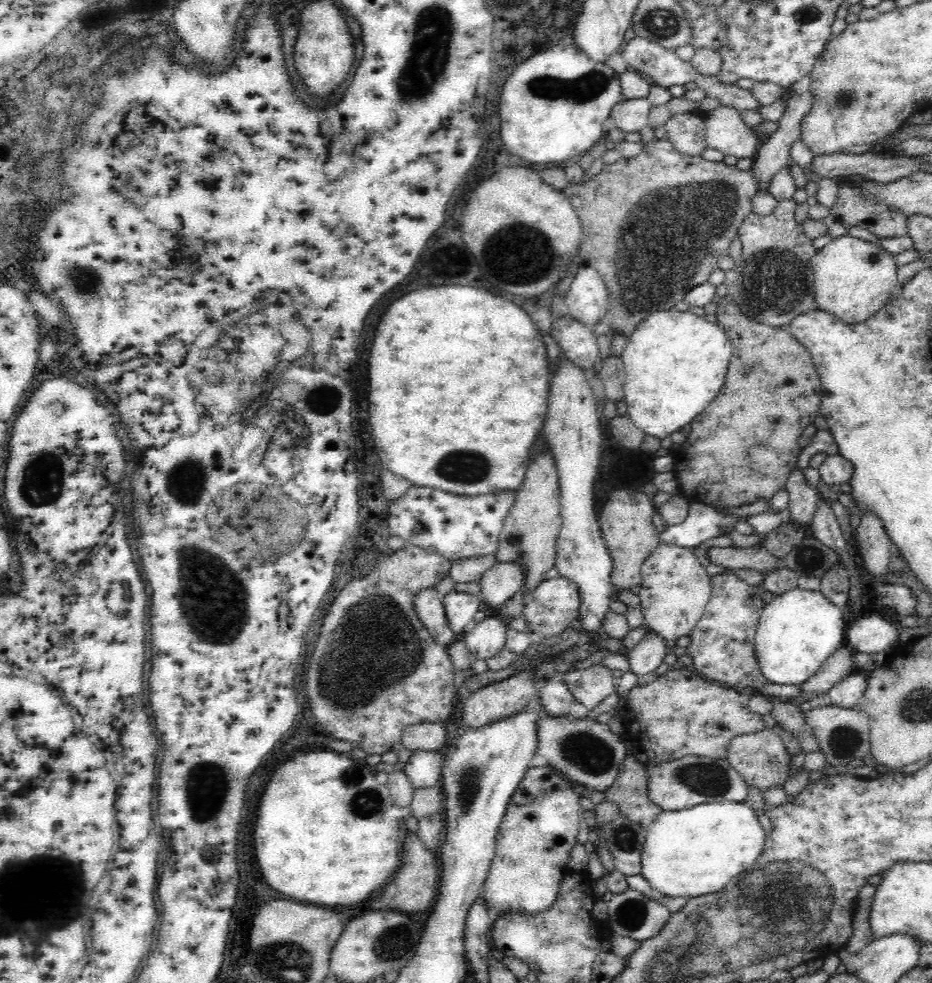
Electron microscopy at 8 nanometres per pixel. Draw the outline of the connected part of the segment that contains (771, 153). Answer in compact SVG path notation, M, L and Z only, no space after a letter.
M810 90L802 95L785 97L786 110L777 120L778 126L768 136L766 143L761 143L754 156L752 167L759 180L760 190L766 192L768 182L788 164L790 148L795 140L800 139L800 122L812 106Z

